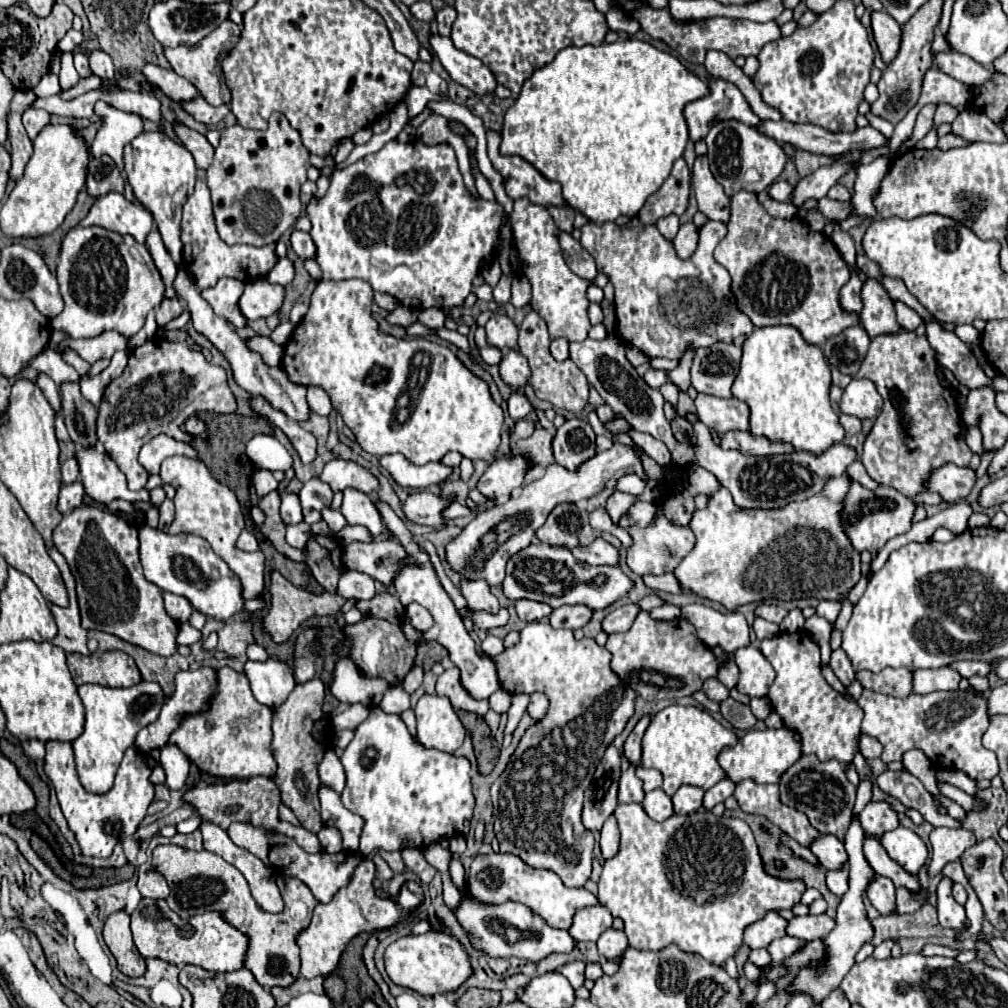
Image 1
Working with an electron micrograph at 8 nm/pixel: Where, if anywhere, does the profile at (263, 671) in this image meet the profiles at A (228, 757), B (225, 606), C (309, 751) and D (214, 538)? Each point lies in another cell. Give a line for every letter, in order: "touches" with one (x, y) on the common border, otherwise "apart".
A: touches (254, 695)
B: apart
C: touches (285, 699)
D: apart

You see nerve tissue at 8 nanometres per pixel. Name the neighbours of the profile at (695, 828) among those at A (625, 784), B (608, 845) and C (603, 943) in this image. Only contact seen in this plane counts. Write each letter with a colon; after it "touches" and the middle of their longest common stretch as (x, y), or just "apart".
A: touches (629, 802)
B: touches (619, 838)
C: touches (626, 938)

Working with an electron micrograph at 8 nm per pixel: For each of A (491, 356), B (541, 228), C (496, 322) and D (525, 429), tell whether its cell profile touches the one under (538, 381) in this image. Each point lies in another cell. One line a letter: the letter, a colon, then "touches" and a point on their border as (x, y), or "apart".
A: apart
B: touches (544, 321)
C: touches (517, 339)
D: apart

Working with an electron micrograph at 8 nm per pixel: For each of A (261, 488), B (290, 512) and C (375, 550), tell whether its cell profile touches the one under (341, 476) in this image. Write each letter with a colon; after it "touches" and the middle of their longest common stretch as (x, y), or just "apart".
A: apart
B: apart
C: apart

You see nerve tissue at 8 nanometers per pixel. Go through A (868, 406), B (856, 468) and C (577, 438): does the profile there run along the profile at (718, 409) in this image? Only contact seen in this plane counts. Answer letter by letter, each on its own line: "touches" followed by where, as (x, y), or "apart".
A: apart
B: apart
C: apart

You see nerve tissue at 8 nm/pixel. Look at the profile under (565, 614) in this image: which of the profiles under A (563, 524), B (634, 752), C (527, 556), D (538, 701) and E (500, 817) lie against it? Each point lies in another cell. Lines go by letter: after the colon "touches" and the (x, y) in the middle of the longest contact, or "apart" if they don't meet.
A: apart
B: apart
C: touches (575, 605)
D: apart
E: touches (558, 628)

